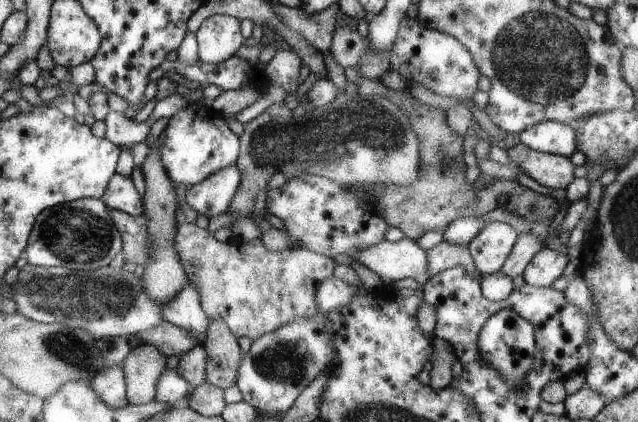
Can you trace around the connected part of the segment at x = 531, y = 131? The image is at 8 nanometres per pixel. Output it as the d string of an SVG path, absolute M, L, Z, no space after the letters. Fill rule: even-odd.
M558 121L539 122L525 128L515 136L515 141L537 152L565 157L578 157L578 138L573 125Z

